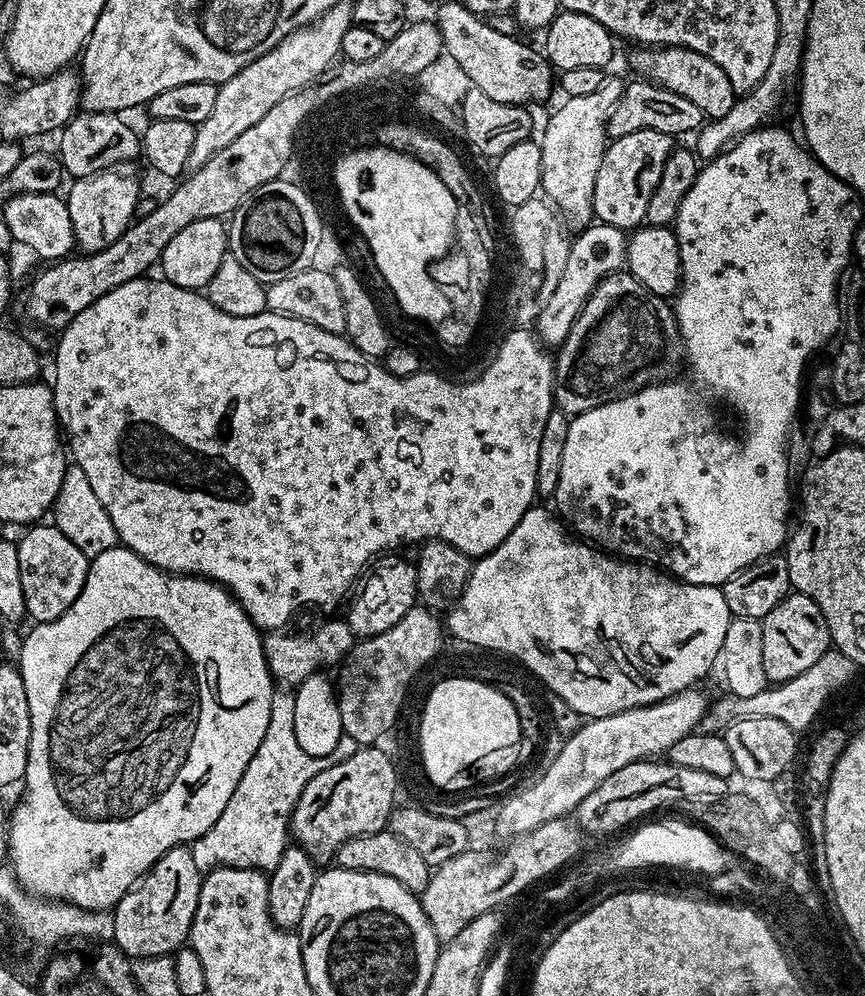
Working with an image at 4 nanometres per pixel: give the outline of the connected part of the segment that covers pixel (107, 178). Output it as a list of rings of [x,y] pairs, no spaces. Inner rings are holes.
[[[124,168],[104,169],[71,181],[66,199],[70,210],[70,226],[74,228],[76,248],[81,253],[100,252],[122,235],[137,215],[140,180]]]

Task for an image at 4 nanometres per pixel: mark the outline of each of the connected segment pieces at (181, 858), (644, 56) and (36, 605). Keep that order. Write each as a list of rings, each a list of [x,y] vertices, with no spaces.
[[[191,847],[166,850],[143,880],[114,906],[113,941],[116,947],[133,958],[172,956],[177,949],[185,947],[198,910],[201,879],[202,873],[198,862],[194,862]]]
[[[640,46],[632,56],[632,64],[641,77],[647,78],[671,92],[682,94],[682,98],[690,98],[694,106],[704,111],[705,117],[719,118],[730,114],[734,103],[734,93],[730,86],[730,78],[726,78],[726,70],[718,66],[718,62],[710,62],[702,54],[689,48],[665,48],[663,46]]]
[[[37,523],[25,532],[28,533],[16,544],[18,570],[22,570],[24,610],[29,617],[33,616],[33,621],[48,624],[58,619],[78,598],[88,577],[90,560],[51,523]]]

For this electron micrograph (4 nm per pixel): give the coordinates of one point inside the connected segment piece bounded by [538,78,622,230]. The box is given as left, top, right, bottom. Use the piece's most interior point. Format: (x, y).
(572, 148)

